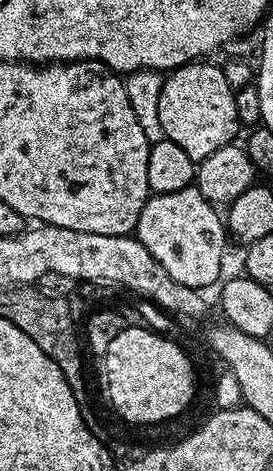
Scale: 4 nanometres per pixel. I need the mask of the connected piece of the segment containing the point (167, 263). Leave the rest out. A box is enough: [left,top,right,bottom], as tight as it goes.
[135,185,229,291]

